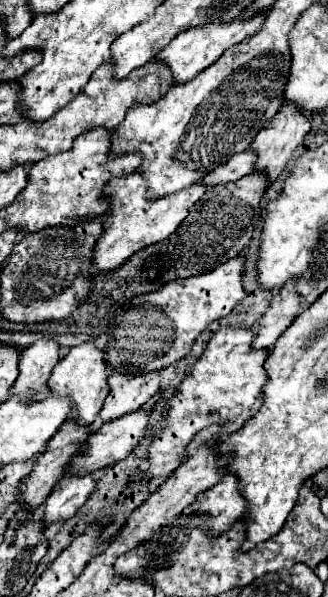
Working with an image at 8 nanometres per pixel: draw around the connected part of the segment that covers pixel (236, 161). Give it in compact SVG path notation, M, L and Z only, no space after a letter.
M252 149L232 155L226 163L222 163L210 175L206 175L204 183L218 185L218 183L228 183L228 181L238 181L240 177L248 175L250 171L254 171L254 151Z

